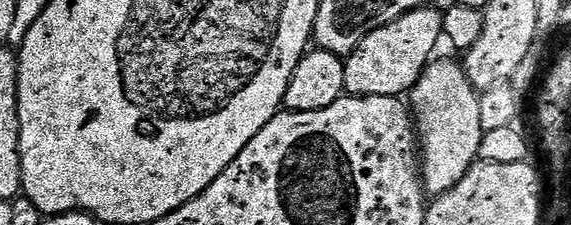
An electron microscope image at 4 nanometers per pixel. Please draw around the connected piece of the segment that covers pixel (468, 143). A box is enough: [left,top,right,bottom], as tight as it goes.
[411,60,483,193]

